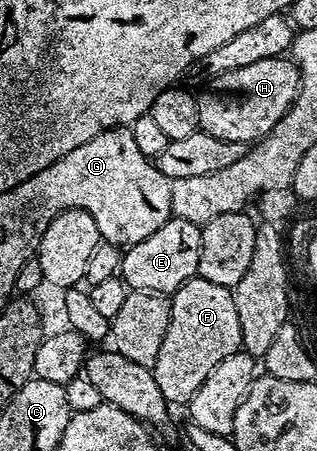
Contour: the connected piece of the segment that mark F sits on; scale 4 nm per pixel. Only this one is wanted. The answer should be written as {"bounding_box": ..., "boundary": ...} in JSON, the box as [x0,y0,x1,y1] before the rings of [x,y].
{"bounding_box":[153,278,242,406],"boundary":[[[200,278],[188,280],[183,287],[171,296],[171,318],[167,326],[167,334],[163,338],[163,346],[159,346],[159,354],[155,358],[153,373],[155,383],[163,394],[163,399],[170,406],[188,405],[190,398],[203,386],[207,374],[223,362],[223,358],[234,356],[242,347],[241,331],[239,330],[239,314],[235,310],[233,292],[223,286],[215,286],[215,282],[207,282]]]}

